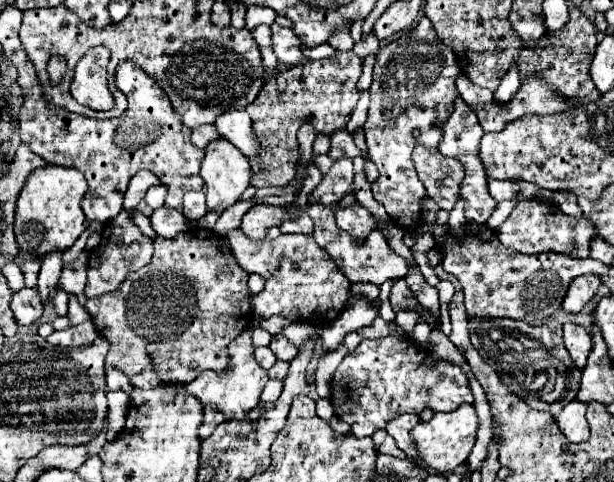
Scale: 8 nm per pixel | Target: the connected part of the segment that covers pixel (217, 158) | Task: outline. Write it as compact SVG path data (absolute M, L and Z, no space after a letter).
M223 138L213 142L213 146L207 146L205 160L201 164L201 178L205 180L205 188L207 188L205 192L207 194L207 214L199 220L201 228L213 228L217 218L241 198L241 194L249 186L249 178L251 178L249 168L251 168L249 160L235 146L229 146L229 142L225 142Z

